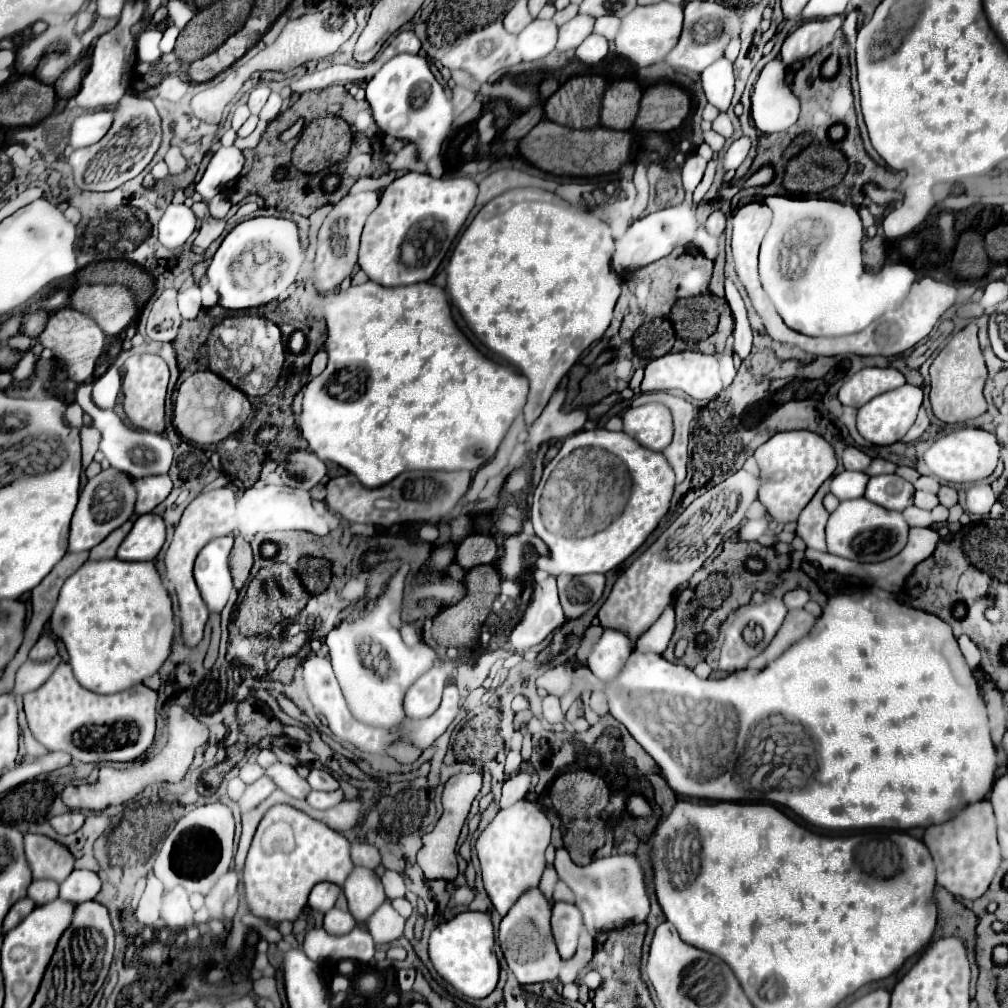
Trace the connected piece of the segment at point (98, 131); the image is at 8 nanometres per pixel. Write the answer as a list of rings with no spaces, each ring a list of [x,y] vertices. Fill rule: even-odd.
[[[101,109],[101,111],[85,111],[73,121],[71,127],[71,137],[69,137],[69,147],[79,149],[79,147],[89,147],[105,137],[113,123],[113,111],[111,109]]]

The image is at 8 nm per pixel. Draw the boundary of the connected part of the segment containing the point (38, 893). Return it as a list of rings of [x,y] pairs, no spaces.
[[[33,881],[27,889],[27,895],[37,903],[37,905],[45,905],[53,899],[57,899],[59,895],[59,883],[57,881]]]

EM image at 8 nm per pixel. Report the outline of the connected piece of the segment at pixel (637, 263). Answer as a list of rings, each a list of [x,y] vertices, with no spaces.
[[[685,201],[677,207],[669,207],[657,213],[651,213],[643,219],[637,219],[627,233],[617,241],[617,249],[613,253],[613,269],[623,275],[627,271],[637,271],[665,255],[669,255],[677,245],[687,245],[697,229],[697,219],[695,219],[695,205],[691,201]]]

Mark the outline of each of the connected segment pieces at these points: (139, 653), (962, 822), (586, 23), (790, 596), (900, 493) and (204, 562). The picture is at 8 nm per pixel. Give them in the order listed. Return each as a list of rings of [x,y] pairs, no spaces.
[[[119,559],[87,561],[65,581],[57,607],[49,621],[51,631],[65,643],[77,681],[93,693],[119,693],[155,675],[171,653],[175,623],[171,597],[153,563],[129,563]]]
[[[987,799],[965,807],[965,811],[961,811],[961,815],[957,815],[957,819],[951,819],[949,823],[927,827],[923,835],[923,843],[935,861],[937,885],[945,887],[955,897],[963,897],[971,901],[979,899],[989,889],[993,875],[1001,863],[995,815]]]
[[[577,15],[571,21],[567,21],[565,25],[559,27],[559,41],[557,41],[557,49],[559,51],[569,51],[569,49],[577,49],[579,43],[585,41],[585,37],[589,37],[593,33],[593,23],[595,19],[591,15]]]
[[[793,589],[783,595],[783,603],[787,609],[801,609],[809,601],[809,593],[805,589]]]
[[[877,475],[869,479],[865,499],[893,511],[903,511],[913,505],[913,493],[915,487],[899,475]]]
[[[221,537],[207,543],[195,561],[195,583],[205,599],[209,613],[221,613],[229,593],[233,591],[233,579],[229,571],[229,553],[233,537]]]

